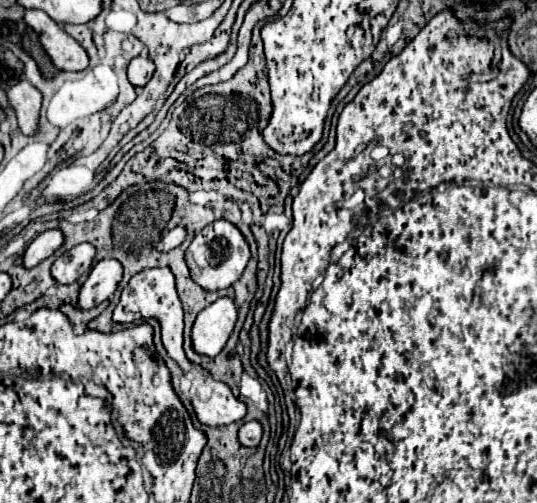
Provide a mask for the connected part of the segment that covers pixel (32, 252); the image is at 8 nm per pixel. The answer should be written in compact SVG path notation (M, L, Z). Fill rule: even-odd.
M60 230L42 232L40 236L36 236L28 244L28 248L26 248L24 256L22 256L22 266L24 268L34 268L36 264L40 264L48 256L52 256L62 246L62 242L64 242L64 236L62 236Z

